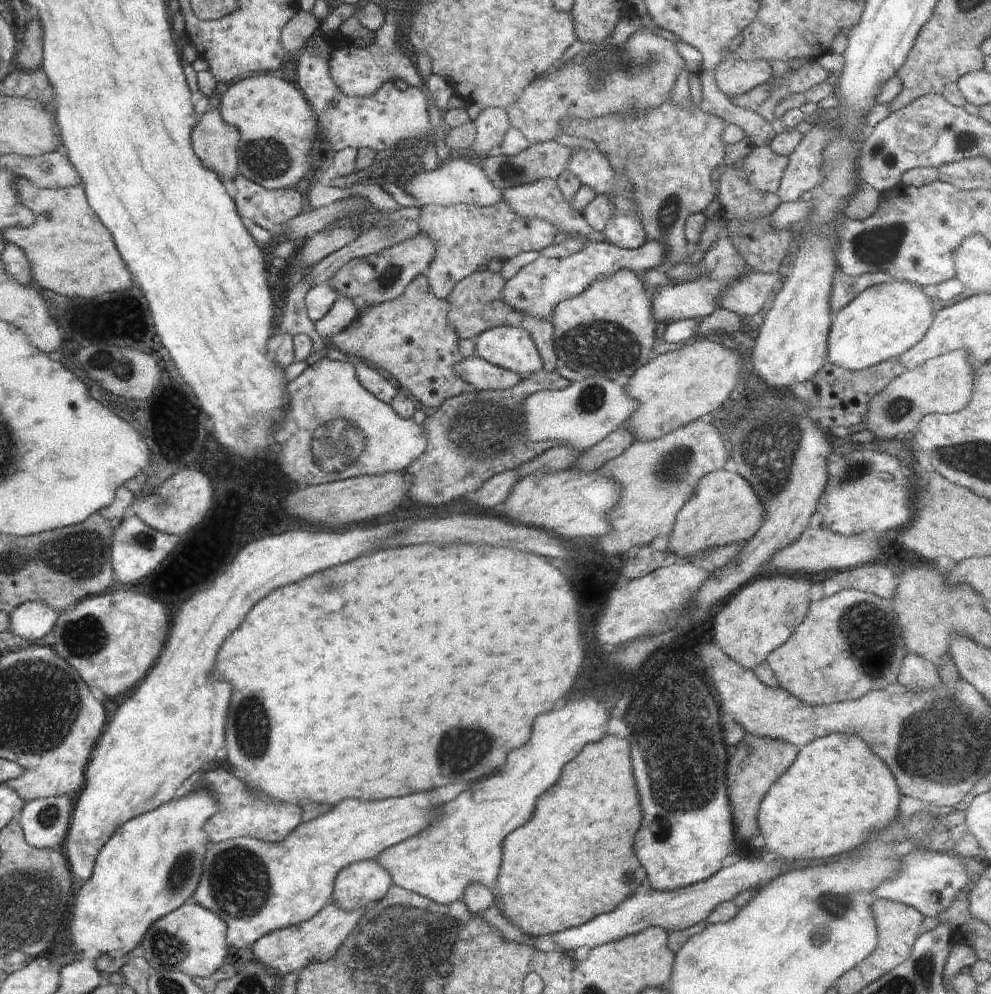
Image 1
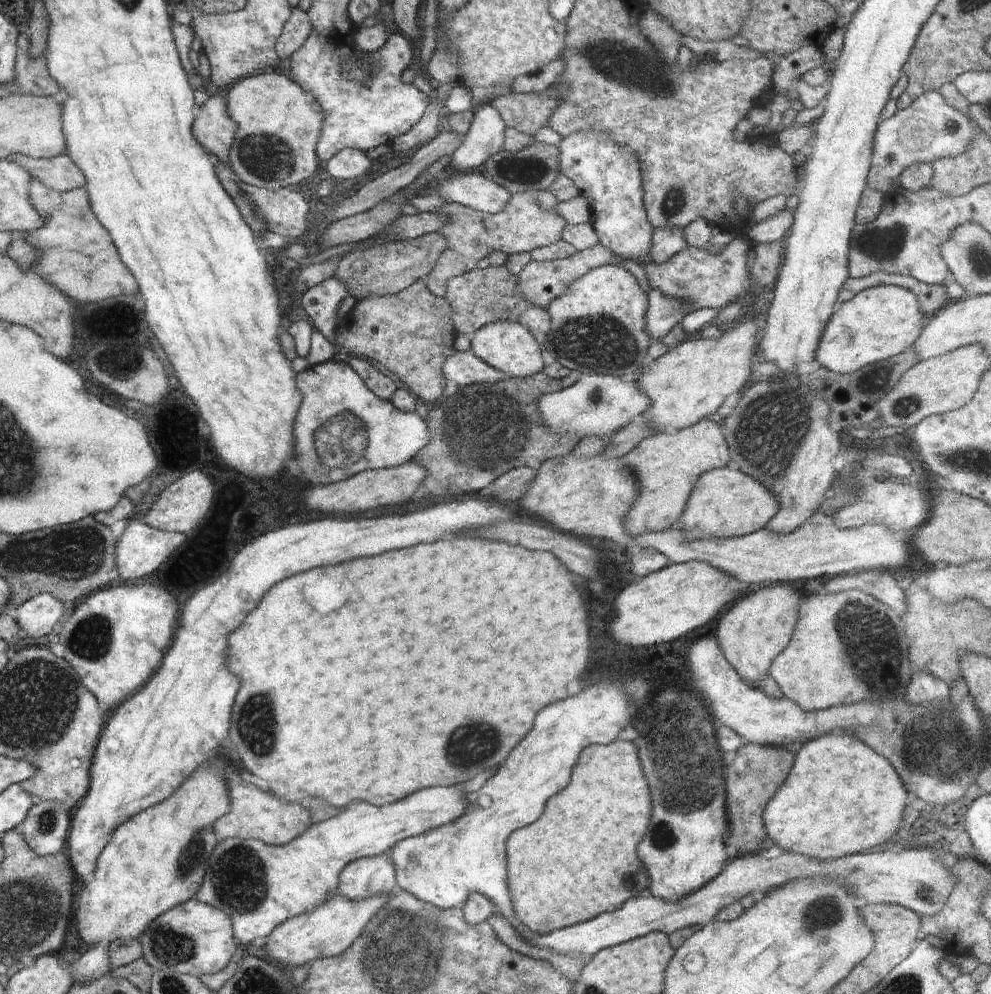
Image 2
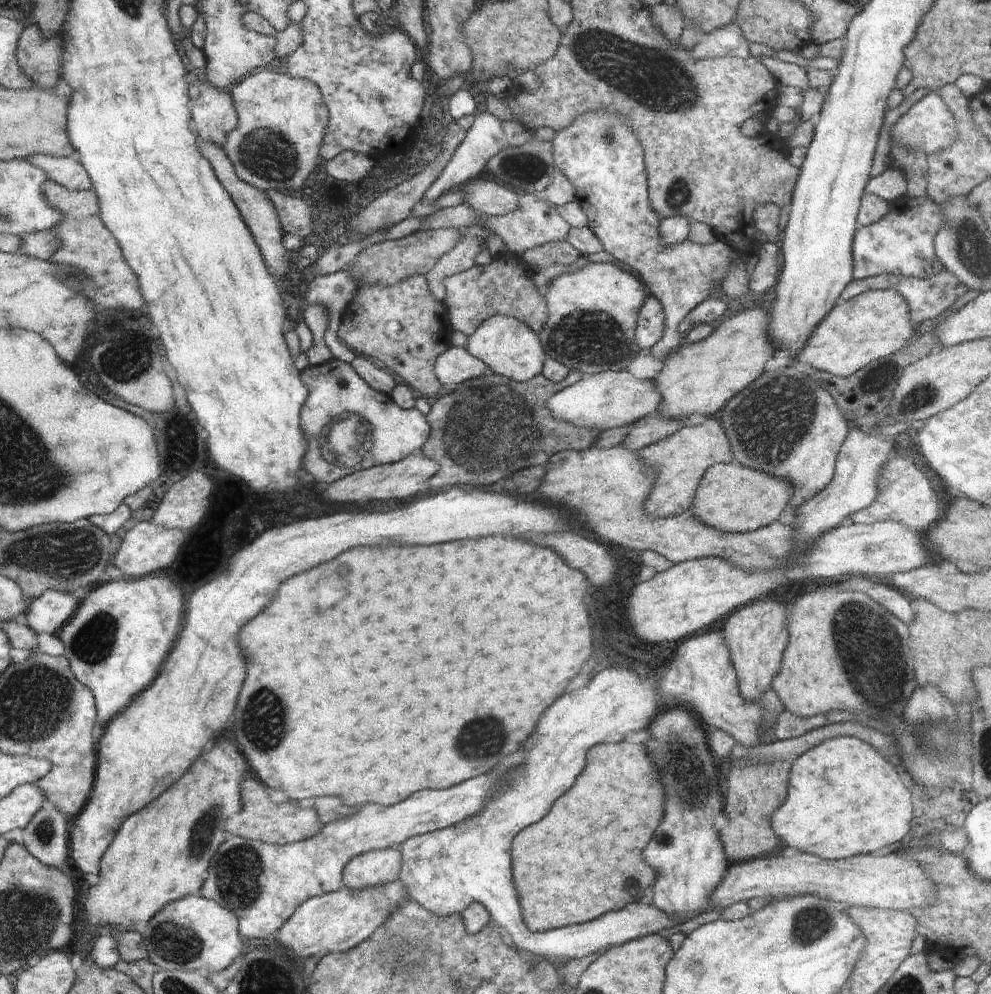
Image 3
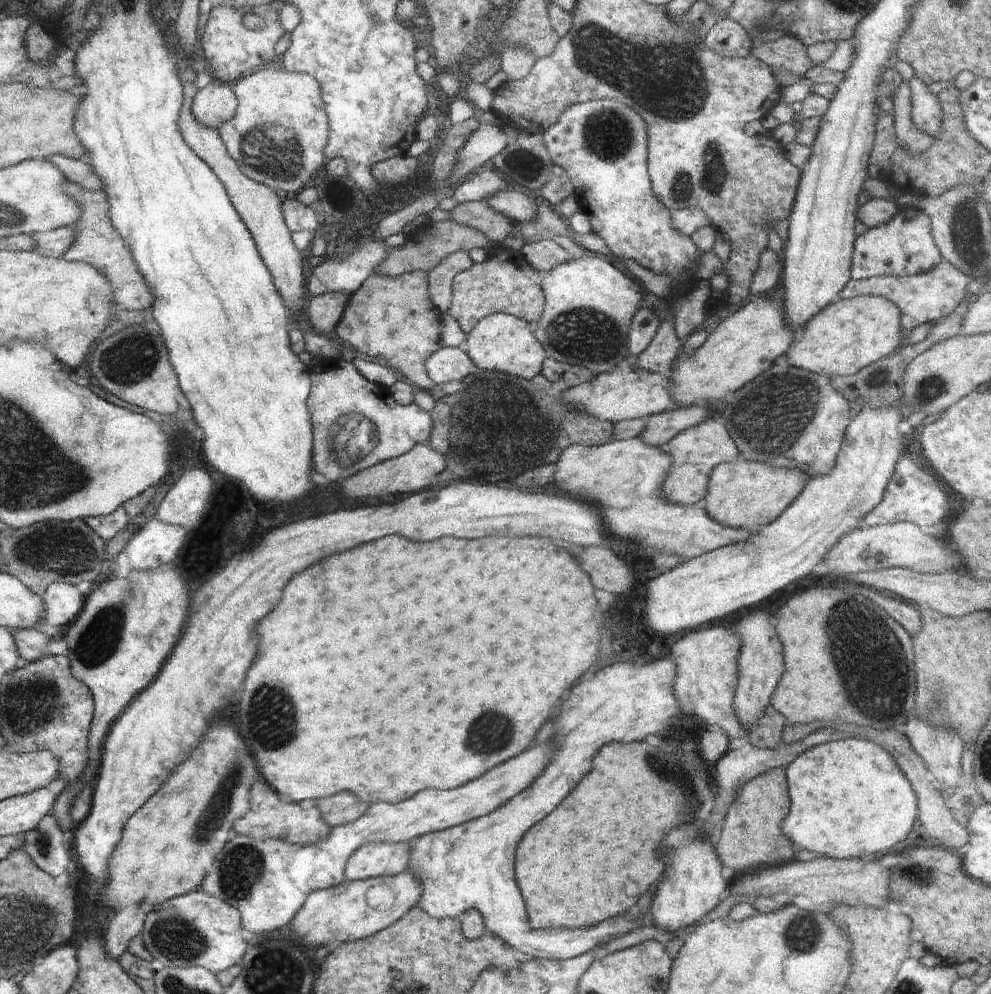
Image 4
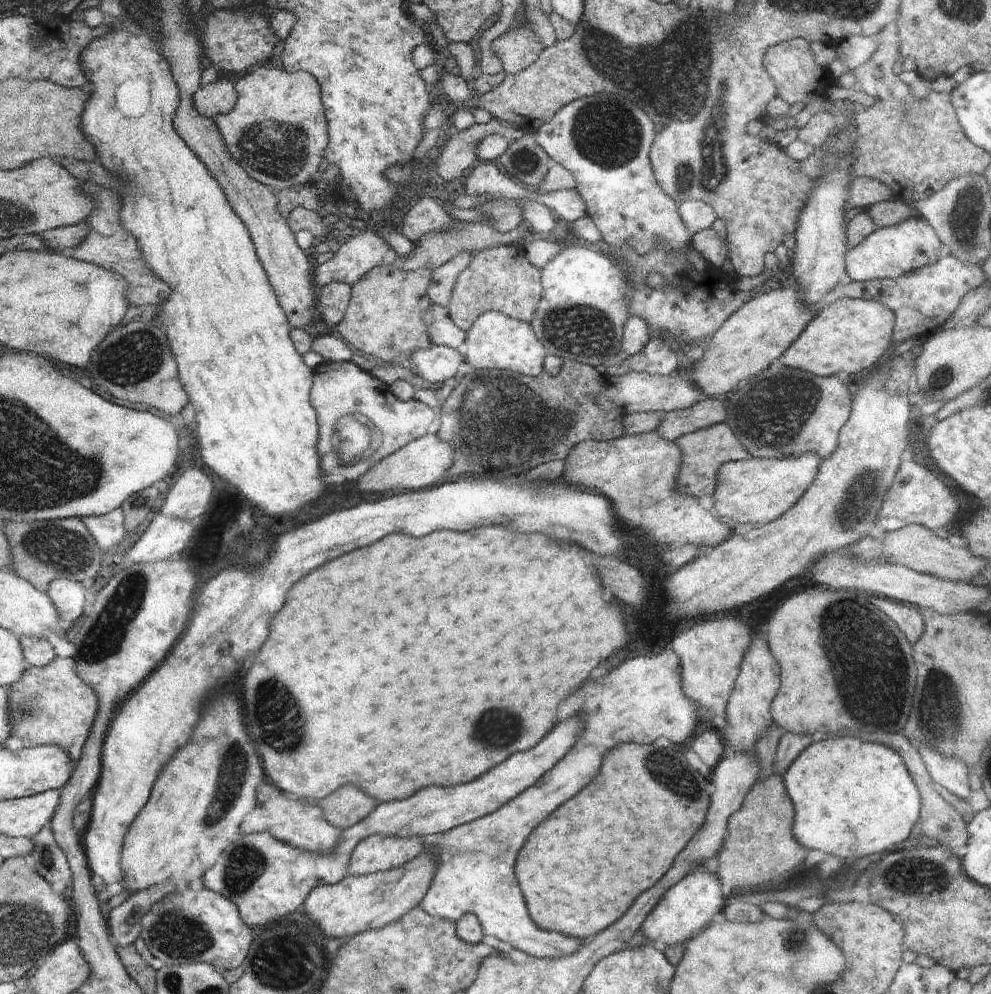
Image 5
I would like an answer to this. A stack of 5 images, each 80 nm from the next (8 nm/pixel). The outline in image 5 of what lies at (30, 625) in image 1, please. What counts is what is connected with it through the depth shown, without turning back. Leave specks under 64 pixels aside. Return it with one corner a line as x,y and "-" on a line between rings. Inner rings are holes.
70,579
54,580
45,593
56,604
62,621
70,623
72,627
84,616
84,605
87,603
81,582

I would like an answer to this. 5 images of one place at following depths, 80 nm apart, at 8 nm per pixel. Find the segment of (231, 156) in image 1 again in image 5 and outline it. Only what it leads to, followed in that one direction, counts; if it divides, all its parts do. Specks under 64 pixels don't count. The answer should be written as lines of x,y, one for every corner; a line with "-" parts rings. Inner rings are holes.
220,76
216,82
202,86
194,97
200,114
214,116
228,114
237,104
236,81
232,77

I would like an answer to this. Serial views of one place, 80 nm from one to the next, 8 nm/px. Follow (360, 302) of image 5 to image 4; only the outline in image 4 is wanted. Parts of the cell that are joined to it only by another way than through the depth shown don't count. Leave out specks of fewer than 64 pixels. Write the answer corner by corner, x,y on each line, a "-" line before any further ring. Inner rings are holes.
376,269
349,296
345,312
332,336
368,356
384,356
390,371
401,375
415,390
432,392
436,385
430,380
424,362
430,354
444,347
440,338
440,314
429,296
428,272
414,270
390,278
382,276

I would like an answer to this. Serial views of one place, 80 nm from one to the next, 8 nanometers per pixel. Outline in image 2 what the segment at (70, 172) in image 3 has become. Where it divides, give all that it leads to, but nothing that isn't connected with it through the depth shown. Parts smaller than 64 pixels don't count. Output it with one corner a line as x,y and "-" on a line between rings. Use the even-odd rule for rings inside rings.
66,152
58,156
35,159
23,154
13,154
4,160
12,161
18,166
29,171
33,179
55,191
69,191
78,187
84,187
84,176
80,168
74,166
74,162

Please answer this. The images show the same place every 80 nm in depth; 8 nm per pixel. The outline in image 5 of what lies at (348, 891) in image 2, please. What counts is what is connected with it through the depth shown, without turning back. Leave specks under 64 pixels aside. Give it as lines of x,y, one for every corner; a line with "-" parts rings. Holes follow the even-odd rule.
369,836
352,851
349,874
362,876
397,869
424,852
424,847
422,837

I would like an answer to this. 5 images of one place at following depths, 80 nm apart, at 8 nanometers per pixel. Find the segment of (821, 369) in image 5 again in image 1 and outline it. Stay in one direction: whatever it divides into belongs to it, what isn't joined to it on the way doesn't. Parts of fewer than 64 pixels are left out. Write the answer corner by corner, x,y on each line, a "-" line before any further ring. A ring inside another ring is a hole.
890,281
889,283
880,283
868,288
865,288
852,302
849,302
844,308
841,308
839,311
831,312
831,325
829,330
828,337
828,360
839,367
848,369
848,370
862,370
869,366
874,366
875,364
889,361
890,359
898,359
899,356
906,352
909,348
912,348
917,342
922,340
922,337
928,332
930,325
932,324
933,318
935,317
934,311
932,309
932,302
934,301
933,295
927,293
927,289
915,285
908,281

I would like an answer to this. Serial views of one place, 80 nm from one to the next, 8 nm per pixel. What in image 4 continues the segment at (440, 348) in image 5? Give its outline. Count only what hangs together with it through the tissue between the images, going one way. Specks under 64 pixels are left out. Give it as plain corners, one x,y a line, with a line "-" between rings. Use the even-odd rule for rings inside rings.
458,347
438,348
424,362
424,368
435,385
451,381
462,381
467,375
478,370
467,354

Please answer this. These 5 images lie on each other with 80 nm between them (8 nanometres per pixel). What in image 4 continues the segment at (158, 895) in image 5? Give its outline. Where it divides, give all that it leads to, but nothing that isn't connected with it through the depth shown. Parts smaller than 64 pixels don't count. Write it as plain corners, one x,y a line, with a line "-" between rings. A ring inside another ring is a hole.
144,900
138,906
126,906
118,910
110,918
102,940
108,958
119,960
127,952
129,941
142,932
146,916
152,909
150,900

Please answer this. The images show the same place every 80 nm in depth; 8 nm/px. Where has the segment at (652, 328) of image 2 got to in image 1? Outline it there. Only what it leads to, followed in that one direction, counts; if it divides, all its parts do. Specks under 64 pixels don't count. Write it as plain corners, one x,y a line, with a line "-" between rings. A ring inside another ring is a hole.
721,237
711,248
703,254
705,269
703,275
698,275
694,280
686,283
678,283
671,286
648,287
646,294
653,304
654,318
663,328
672,321
686,319
703,319
710,316
721,307
721,295
723,291
735,280
746,275
751,266
741,257
741,254
732,246
731,240

